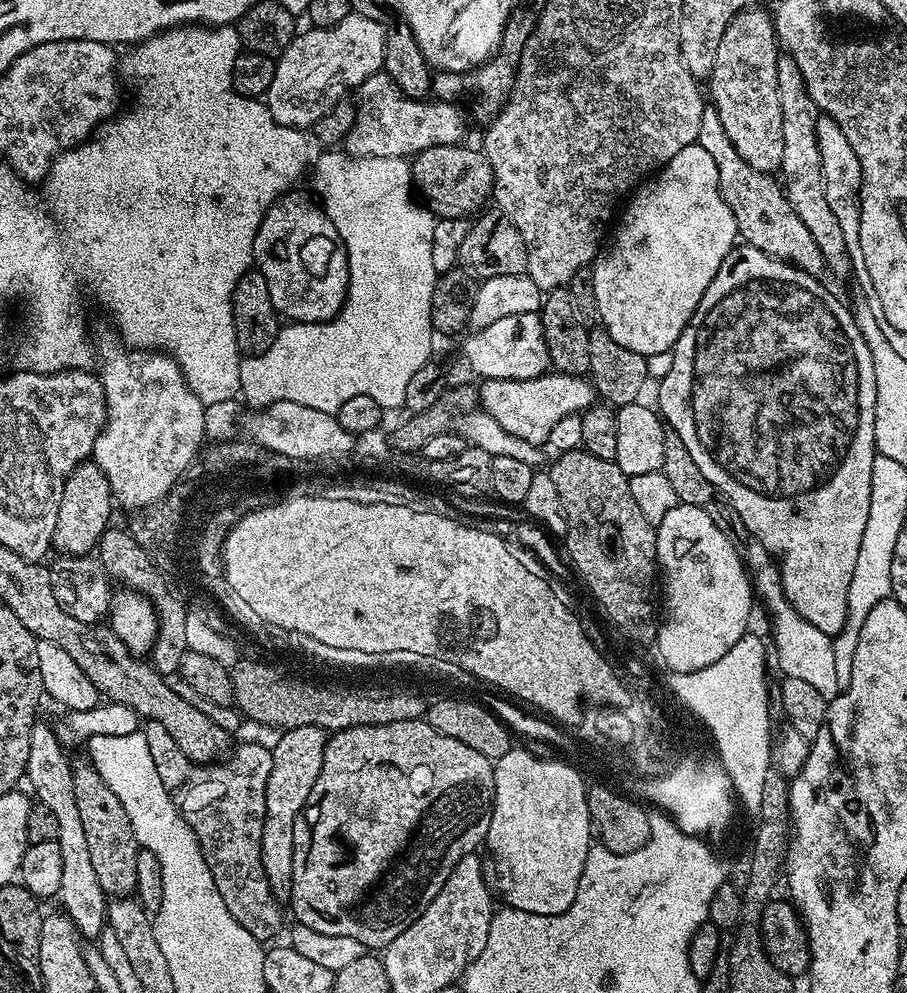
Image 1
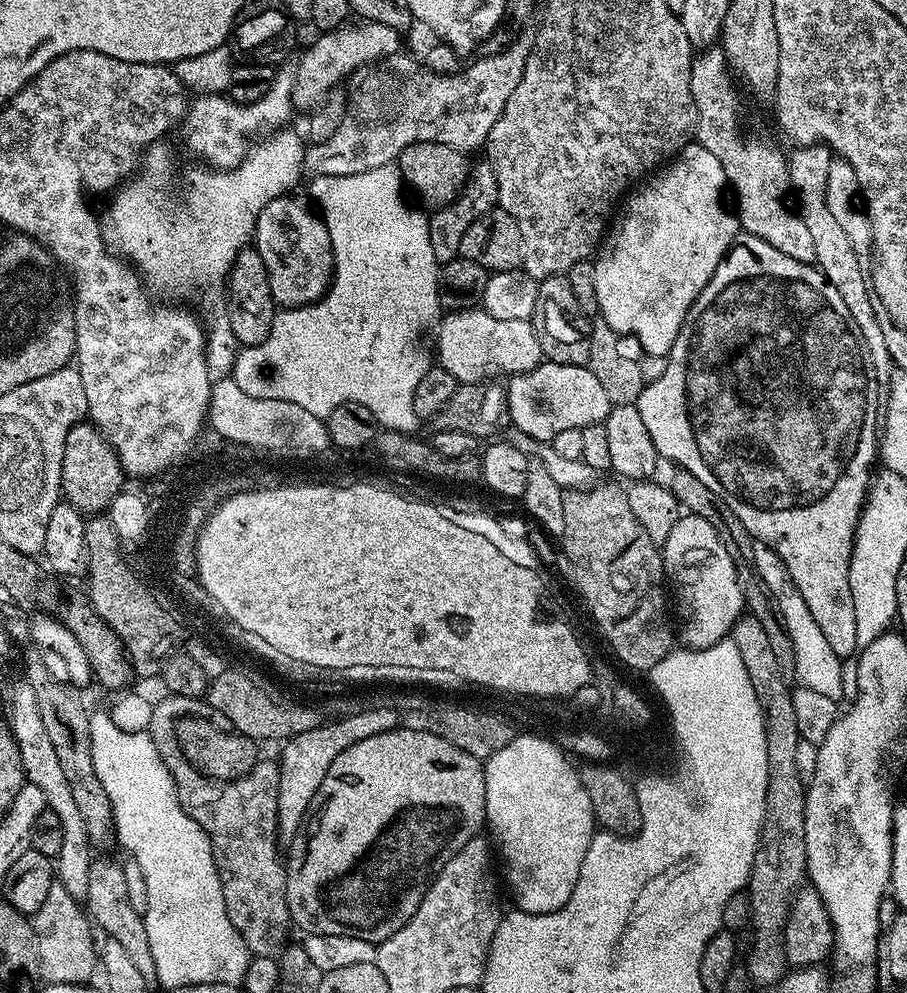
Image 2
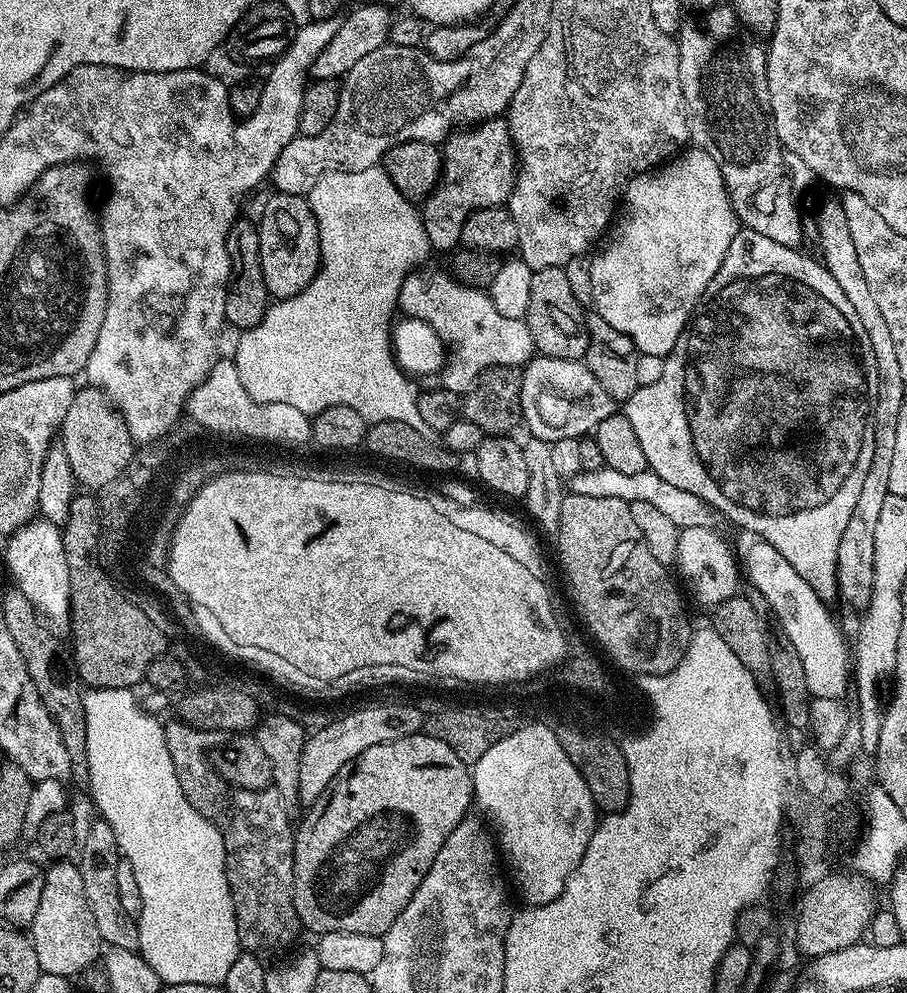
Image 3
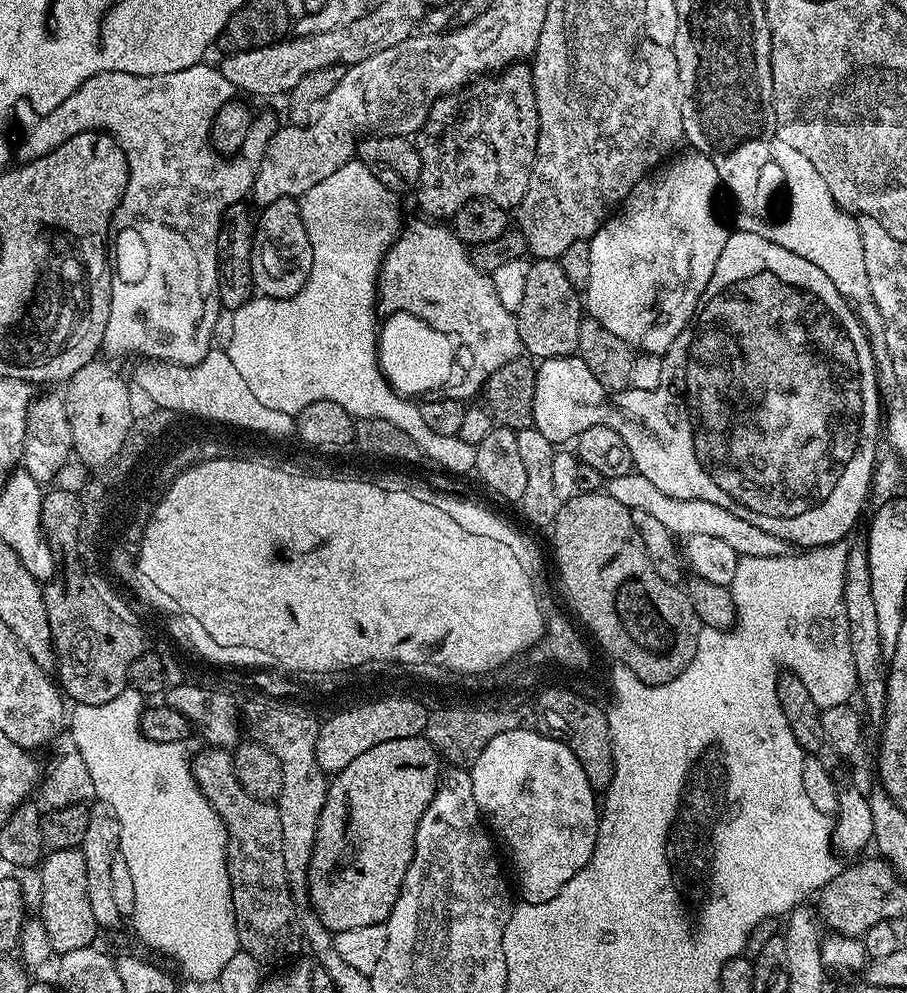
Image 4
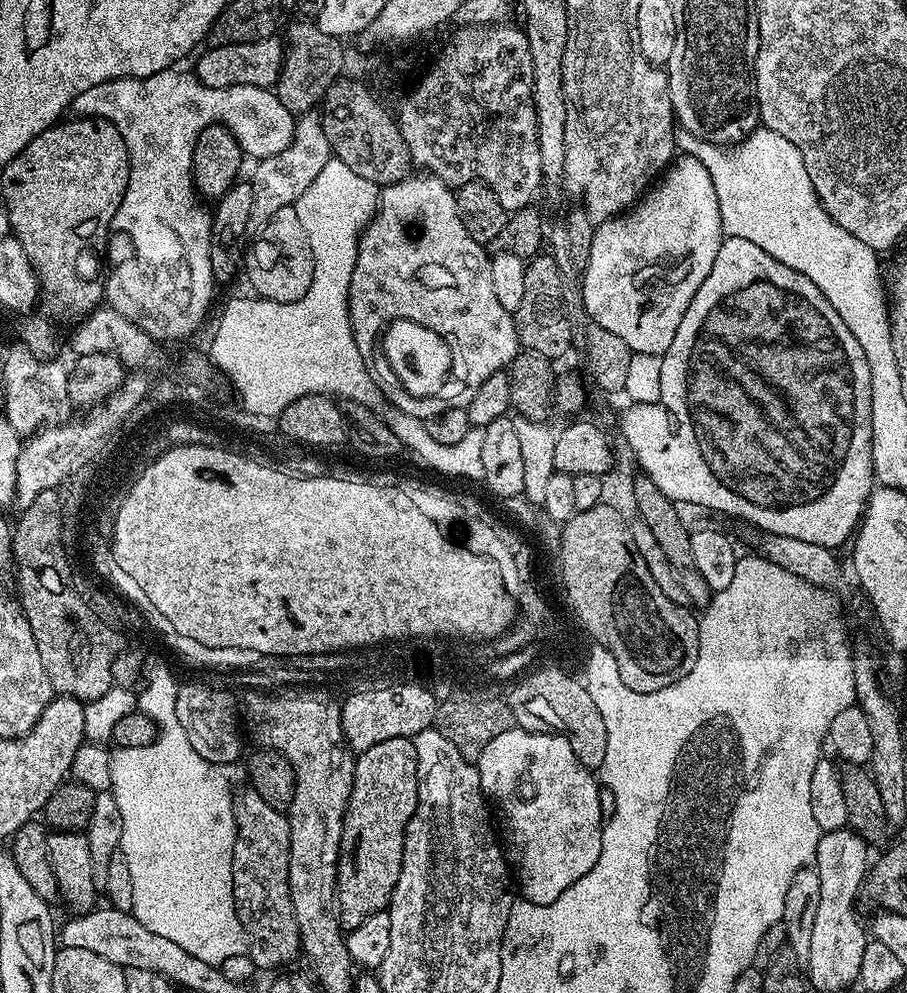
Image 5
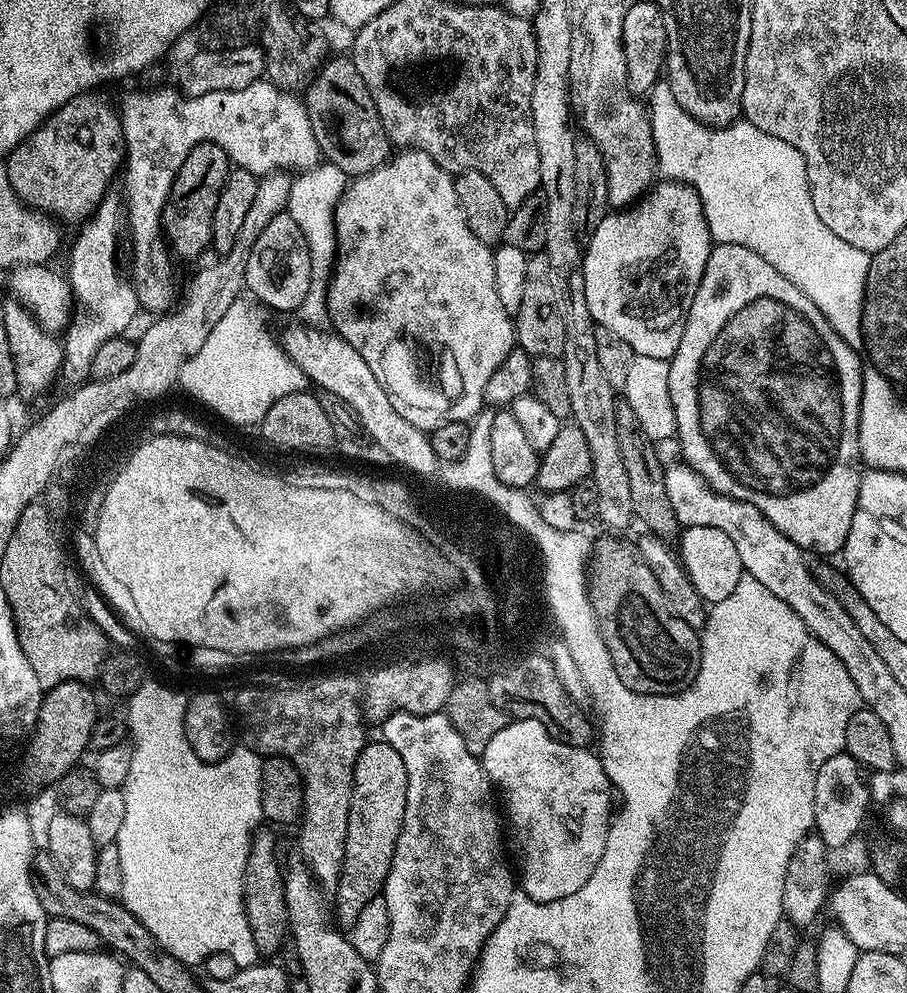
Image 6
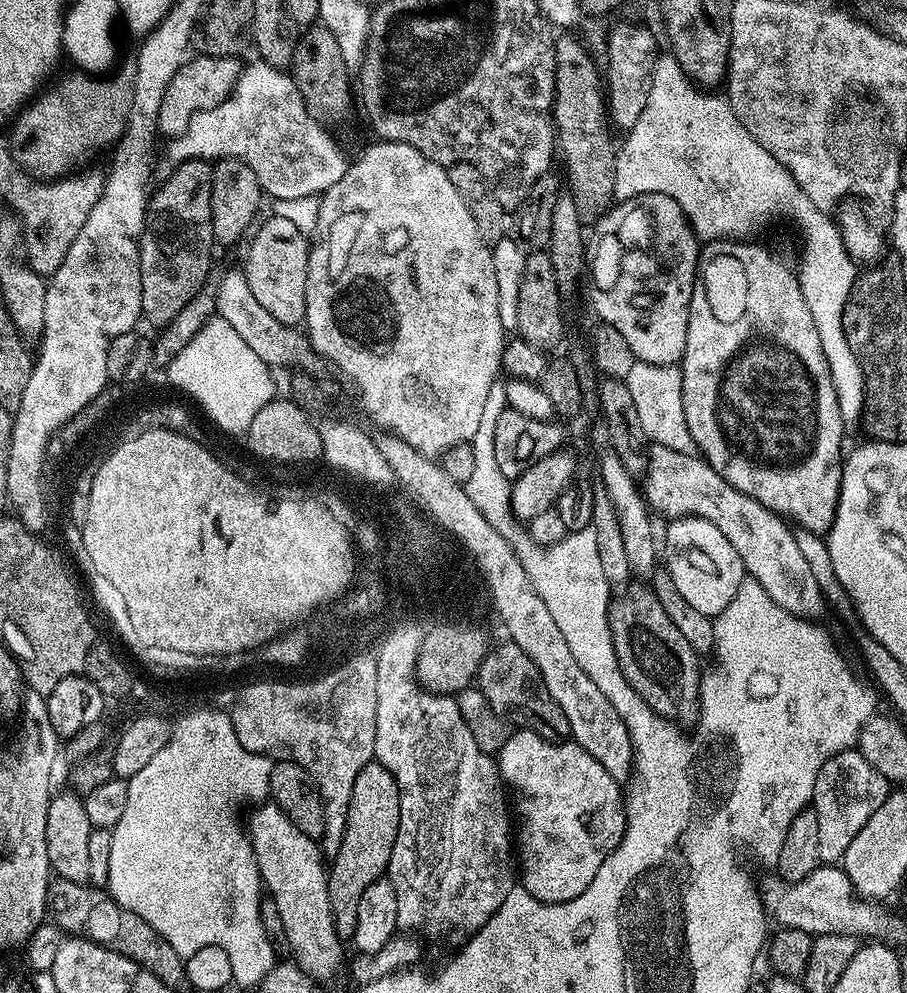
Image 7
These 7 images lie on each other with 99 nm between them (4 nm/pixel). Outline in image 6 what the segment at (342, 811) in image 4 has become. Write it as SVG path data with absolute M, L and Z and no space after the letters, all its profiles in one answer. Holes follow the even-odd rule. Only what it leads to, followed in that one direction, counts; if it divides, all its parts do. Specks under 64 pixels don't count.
M383 742L365 743L354 766L352 805L346 826L346 854L340 881L334 889L334 916L341 929L350 930L354 922L358 922L358 914L362 914L362 906L383 893L405 814L406 762L402 762L394 746Z

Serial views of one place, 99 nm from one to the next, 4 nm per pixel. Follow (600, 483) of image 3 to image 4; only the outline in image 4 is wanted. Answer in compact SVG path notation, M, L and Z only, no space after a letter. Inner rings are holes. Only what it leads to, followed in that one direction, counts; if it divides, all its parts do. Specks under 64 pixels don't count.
M635 470L608 480L606 491L608 495L618 498L622 506L632 510L646 510L646 514L650 514L661 526L666 526L666 530L670 530L670 534L677 538L687 538L694 534L719 538L733 547L739 557L780 557L789 555L792 550L792 546L784 539L766 533L766 530L751 525L736 514L730 514L714 502L706 502L702 498L670 498L670 494L662 494L662 490L654 486L654 482Z

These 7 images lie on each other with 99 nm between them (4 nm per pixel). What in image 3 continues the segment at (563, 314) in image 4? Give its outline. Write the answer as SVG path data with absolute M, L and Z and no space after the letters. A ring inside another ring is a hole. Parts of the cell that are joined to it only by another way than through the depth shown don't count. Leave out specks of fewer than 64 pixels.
M563 267L535 269L530 278L530 306L526 323L541 356L583 361L588 349L585 305L574 298Z

